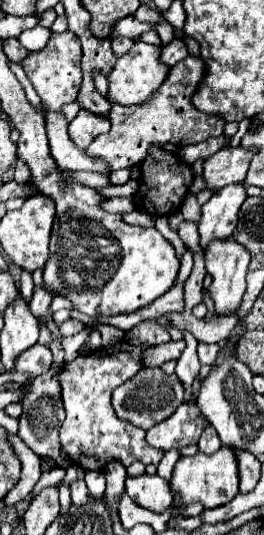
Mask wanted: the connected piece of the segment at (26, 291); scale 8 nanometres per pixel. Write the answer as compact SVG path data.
M23 271L23 275L21 275L21 297L23 297L23 301L25 301L25 303L29 303L29 301L31 301L33 289L35 289L35 285L33 285L31 275L29 275L27 271Z

